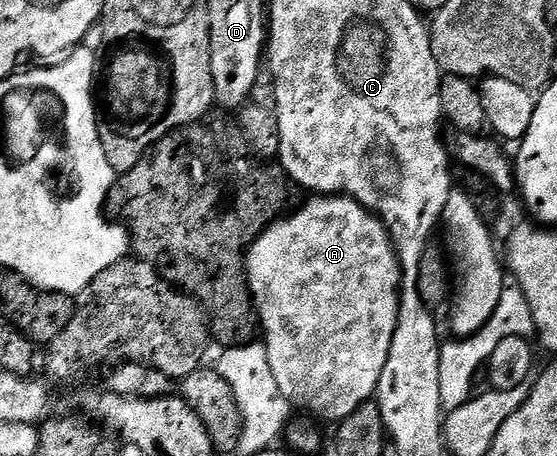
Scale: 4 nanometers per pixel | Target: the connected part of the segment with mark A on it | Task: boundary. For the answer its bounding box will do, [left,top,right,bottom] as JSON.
[247,194,402,422]

